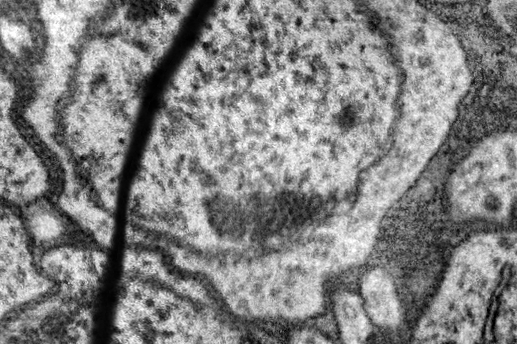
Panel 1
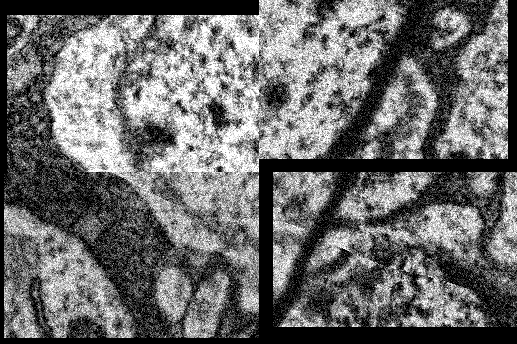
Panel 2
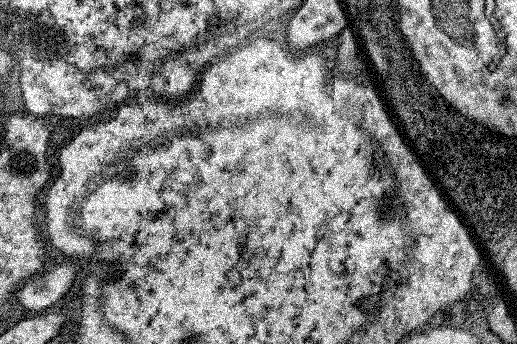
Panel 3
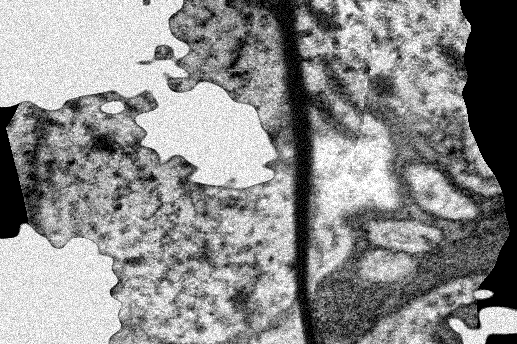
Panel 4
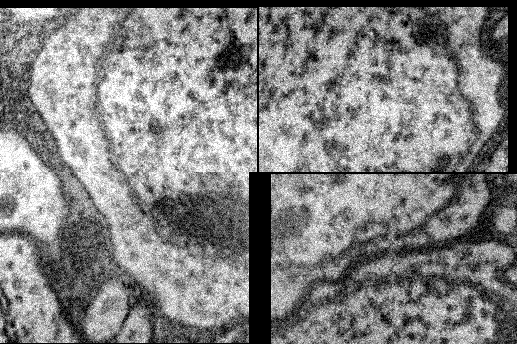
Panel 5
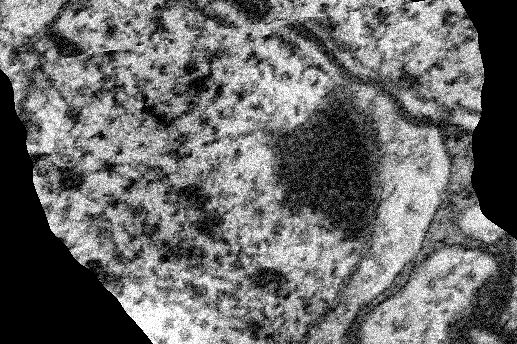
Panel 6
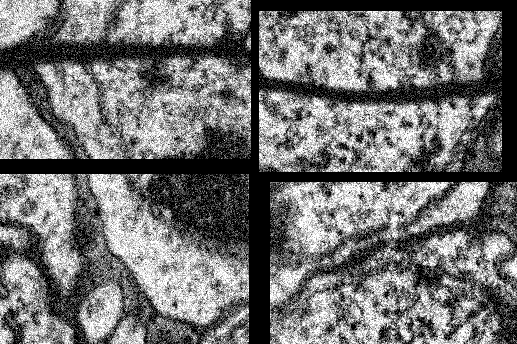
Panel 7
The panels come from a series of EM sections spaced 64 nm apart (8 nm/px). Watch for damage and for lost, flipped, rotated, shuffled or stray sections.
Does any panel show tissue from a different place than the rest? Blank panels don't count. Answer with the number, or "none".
none

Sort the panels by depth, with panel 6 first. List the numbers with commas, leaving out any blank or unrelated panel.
6, 7, 5, 1, 4, 2, 3

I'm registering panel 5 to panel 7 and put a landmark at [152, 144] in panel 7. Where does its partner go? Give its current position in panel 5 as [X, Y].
[151, 182]

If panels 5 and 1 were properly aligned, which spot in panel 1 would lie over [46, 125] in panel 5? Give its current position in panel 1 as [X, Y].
[457, 114]

